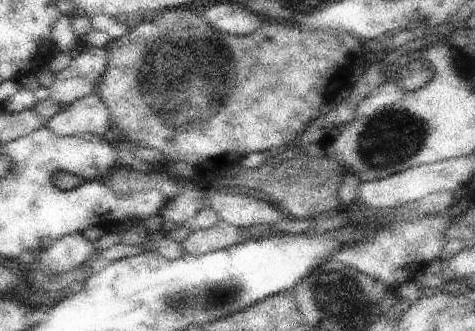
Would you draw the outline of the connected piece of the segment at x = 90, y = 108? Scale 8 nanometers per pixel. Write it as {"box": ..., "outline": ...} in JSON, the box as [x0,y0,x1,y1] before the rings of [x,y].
{"box":[46,92,112,138],"outline":[[[96,92],[63,107],[58,116],[46,123],[57,137],[90,133],[102,138],[112,124],[108,109]]]}

